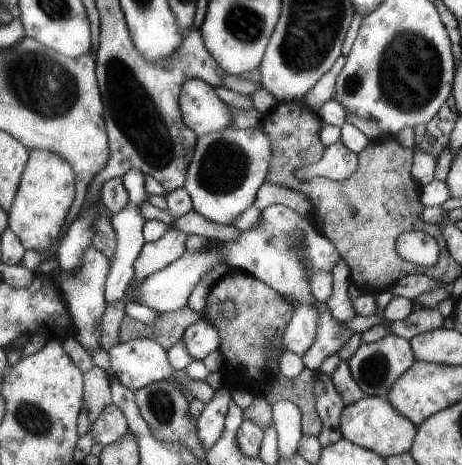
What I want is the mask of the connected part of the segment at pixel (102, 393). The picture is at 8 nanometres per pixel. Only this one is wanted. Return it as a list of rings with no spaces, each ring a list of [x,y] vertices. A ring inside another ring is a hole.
[[[93,366],[86,373],[86,403],[91,419],[96,420],[101,412],[112,402],[112,391],[108,377],[99,366]]]

